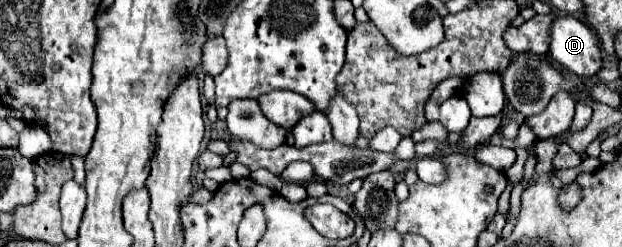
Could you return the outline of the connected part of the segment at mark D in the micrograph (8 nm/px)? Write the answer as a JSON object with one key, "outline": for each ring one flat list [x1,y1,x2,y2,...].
{"outline":[[557,18,551,28,549,56,577,76,597,76,603,68,601,48,591,28,575,18]]}

